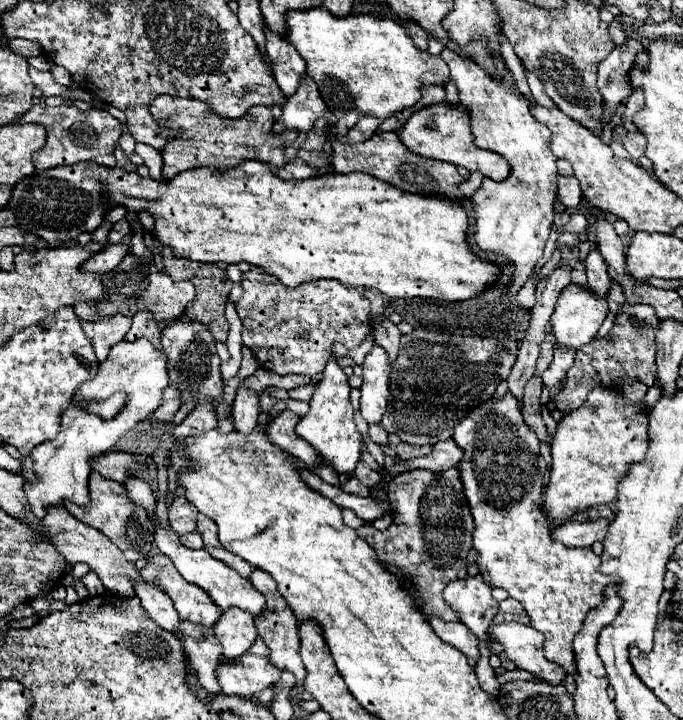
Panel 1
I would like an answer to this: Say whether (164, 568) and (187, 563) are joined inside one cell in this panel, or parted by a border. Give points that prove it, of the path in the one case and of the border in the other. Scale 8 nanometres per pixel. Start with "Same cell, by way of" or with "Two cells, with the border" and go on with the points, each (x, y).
Two cells, with the border (157, 551), (173, 561), (175, 568), (177, 568), (179, 574), (187, 582), (203, 588), (222, 613)

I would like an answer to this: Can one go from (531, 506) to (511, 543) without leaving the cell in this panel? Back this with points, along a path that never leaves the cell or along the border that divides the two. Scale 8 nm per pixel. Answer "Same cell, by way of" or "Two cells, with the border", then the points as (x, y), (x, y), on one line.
Same cell, by way of (523, 514)

